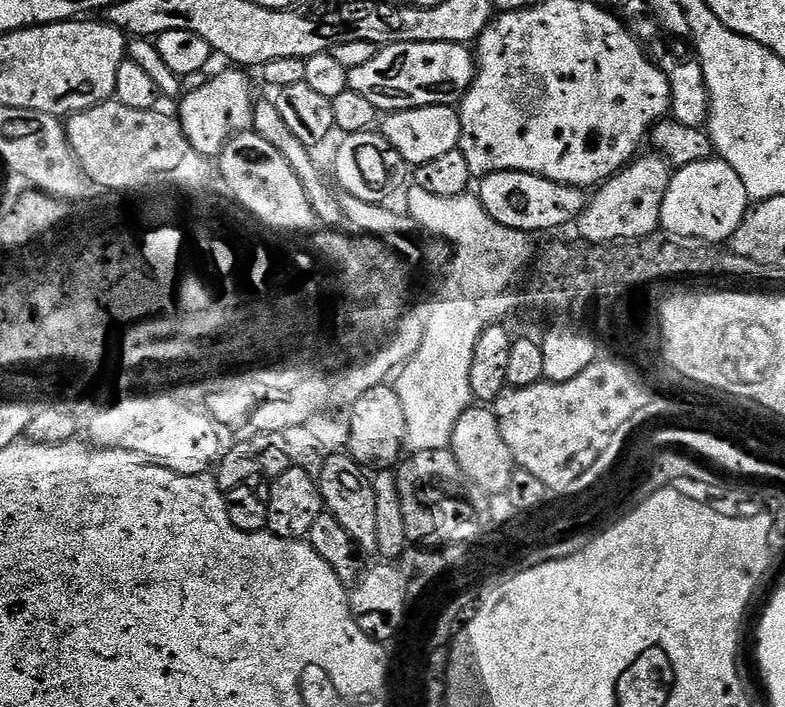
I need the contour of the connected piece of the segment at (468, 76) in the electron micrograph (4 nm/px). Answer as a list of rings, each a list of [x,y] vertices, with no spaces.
[[[402,42],[385,44],[362,66],[348,69],[348,91],[362,94],[377,110],[377,113],[405,112],[426,106],[459,105],[476,76],[476,61],[473,53],[463,44],[446,42]]]

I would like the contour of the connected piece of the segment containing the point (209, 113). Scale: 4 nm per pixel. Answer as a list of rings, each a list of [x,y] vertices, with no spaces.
[[[244,70],[232,71],[236,72],[220,72],[213,80],[205,79],[202,86],[185,91],[179,101],[178,119],[181,129],[190,146],[198,154],[209,158],[219,157],[233,136],[249,131],[252,127],[254,97],[252,84],[248,81],[249,73]]]

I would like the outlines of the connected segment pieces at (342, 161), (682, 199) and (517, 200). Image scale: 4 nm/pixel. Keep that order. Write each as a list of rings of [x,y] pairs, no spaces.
[[[374,130],[353,132],[342,139],[334,158],[334,172],[341,191],[367,204],[383,205],[405,187],[408,165],[381,133]]]
[[[713,158],[690,162],[690,166],[673,171],[666,198],[662,198],[660,228],[667,235],[684,242],[703,242],[708,246],[720,244],[723,240],[725,243],[731,241],[738,226],[742,226],[749,207],[750,201],[746,186],[742,186],[742,178],[734,174],[725,160]]]
[[[495,172],[483,177],[479,184],[478,199],[486,214],[490,214],[494,222],[502,222],[502,226],[510,226],[529,234],[548,232],[551,228],[564,228],[567,224],[569,227],[586,203],[585,193],[581,189],[529,172]]]

